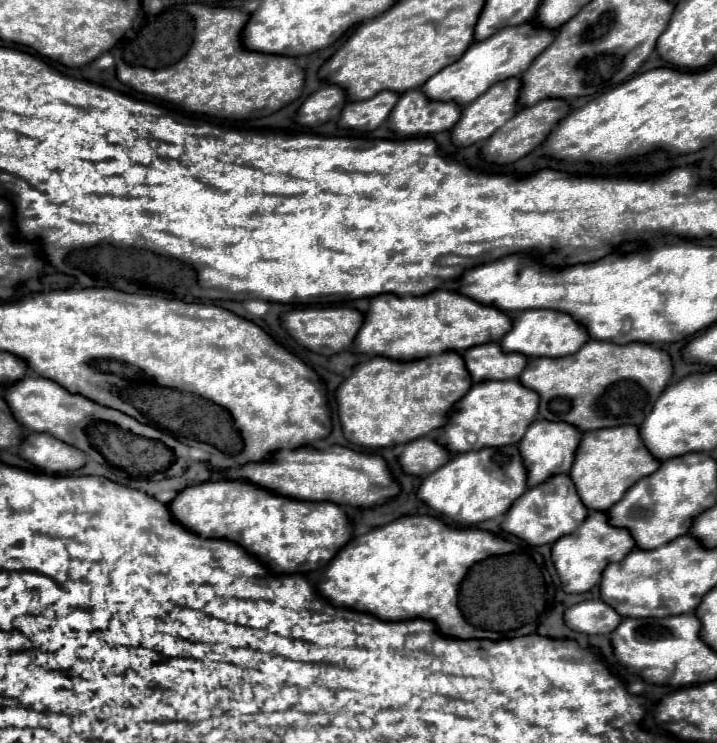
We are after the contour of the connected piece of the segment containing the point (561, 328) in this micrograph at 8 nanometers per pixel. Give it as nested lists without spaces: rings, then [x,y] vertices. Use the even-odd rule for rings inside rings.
[[[528,309],[514,317],[512,329],[502,337],[500,345],[504,351],[522,353],[526,357],[566,357],[568,353],[576,353],[576,349],[588,339],[588,329],[568,313],[554,309]]]

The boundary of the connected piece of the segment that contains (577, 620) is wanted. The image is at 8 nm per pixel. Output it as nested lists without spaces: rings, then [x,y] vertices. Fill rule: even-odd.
[[[590,599],[566,609],[564,621],[568,627],[588,635],[608,635],[616,629],[616,625],[620,625],[622,615],[618,615],[602,599]]]

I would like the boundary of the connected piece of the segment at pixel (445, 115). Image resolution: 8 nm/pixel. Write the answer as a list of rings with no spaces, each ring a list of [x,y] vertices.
[[[412,89],[402,93],[392,109],[390,127],[406,137],[448,131],[460,119],[460,109],[462,107],[456,101],[434,101],[420,89]]]

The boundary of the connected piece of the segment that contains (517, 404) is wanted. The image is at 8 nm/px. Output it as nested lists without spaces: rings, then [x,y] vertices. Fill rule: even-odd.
[[[518,379],[476,383],[464,395],[460,405],[456,405],[456,413],[452,413],[448,423],[438,431],[436,439],[452,453],[464,453],[482,447],[514,445],[520,441],[520,437],[524,437],[528,425],[536,419],[538,403],[540,395],[524,387]]]

